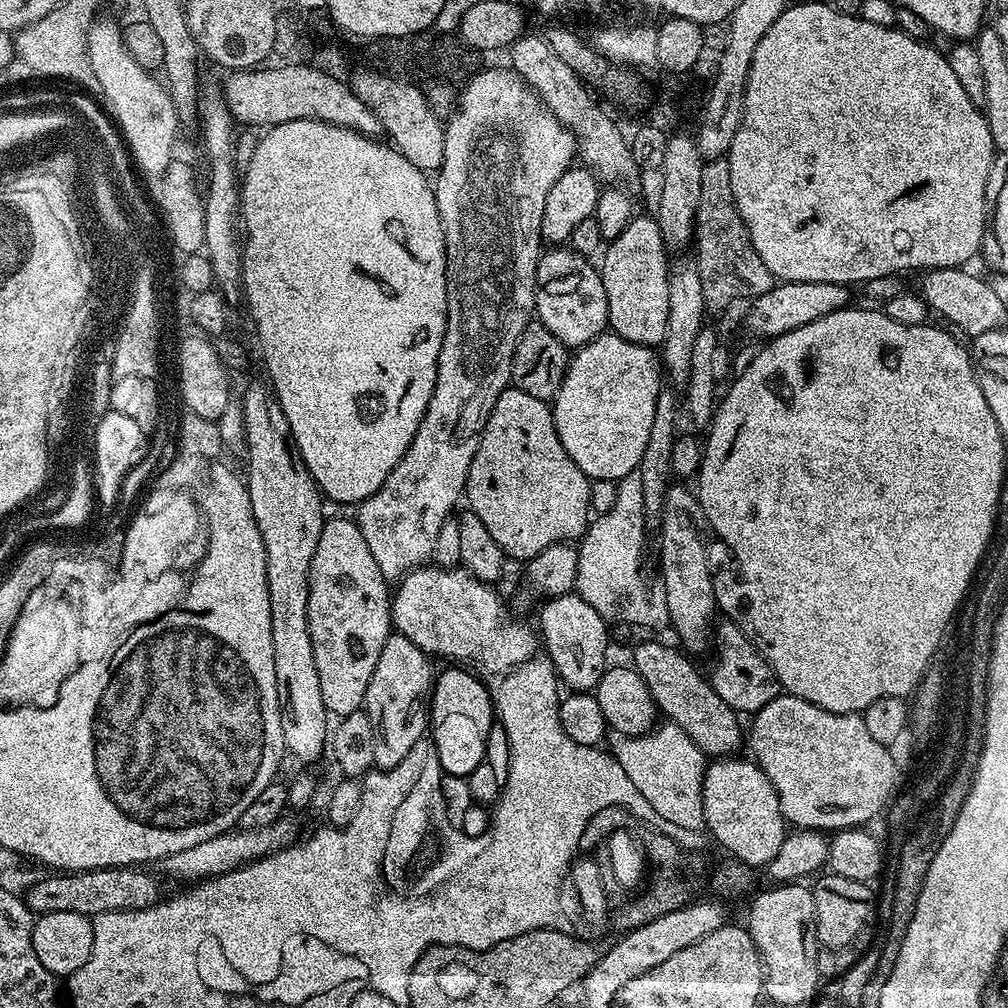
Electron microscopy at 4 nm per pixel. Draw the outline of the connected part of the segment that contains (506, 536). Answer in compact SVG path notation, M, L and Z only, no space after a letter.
M511 386L504 389L504 393L500 395L498 402L494 402L494 410L490 410L490 418L480 435L478 450L474 454L474 462L470 462L468 481L464 490L466 504L468 500L467 507L474 514L478 514L478 518L482 518L483 524L486 525L486 530L490 530L490 534L494 537L494 542L498 542L498 546L504 551L505 557L512 559L513 556L514 559L521 560L521 562L532 560L542 550L546 550L546 546L551 544L579 541L590 523L591 483L586 473L578 470L574 458L570 458L570 454L566 454L566 446L562 446L562 442L558 438L558 430L554 426L551 407L545 401L534 398L531 394L526 394L522 390Z

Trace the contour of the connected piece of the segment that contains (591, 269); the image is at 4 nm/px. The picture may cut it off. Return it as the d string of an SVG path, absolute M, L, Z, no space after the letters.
M552 246L541 255L540 259L536 261L536 311L535 315L538 317L539 323L546 326L546 330L550 330L550 334L554 334L554 338L558 338L558 342L562 342L564 347L569 350L575 350L589 344L594 338L603 336L608 328L608 307L606 306L606 286L602 286L602 278L600 277L597 265L589 257L580 256L573 252L568 246Z

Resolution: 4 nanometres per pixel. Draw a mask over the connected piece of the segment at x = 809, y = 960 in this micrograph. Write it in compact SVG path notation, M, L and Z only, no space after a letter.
M800 882L772 886L776 888L766 889L748 912L746 927L764 964L763 995L776 1004L807 1005L817 995L821 983L820 968L816 965L818 945L812 889L804 886Z

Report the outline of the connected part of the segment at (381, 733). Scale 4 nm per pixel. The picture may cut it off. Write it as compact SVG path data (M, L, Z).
M390 634L382 654L378 654L378 666L370 674L370 686L366 686L366 698L362 711L370 718L374 730L374 765L387 770L398 766L402 758L410 754L411 747L425 739L430 728L430 709L434 681L433 661L410 638Z

